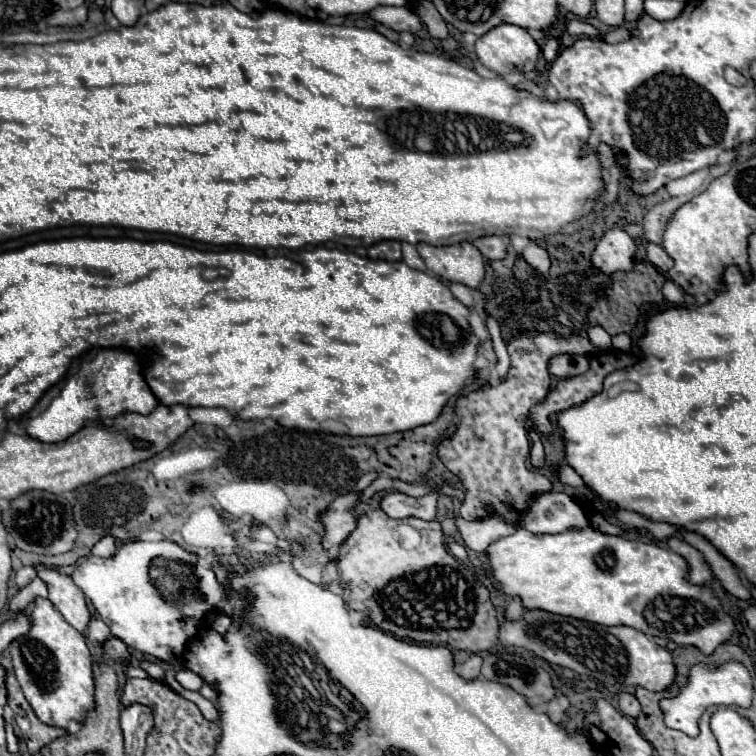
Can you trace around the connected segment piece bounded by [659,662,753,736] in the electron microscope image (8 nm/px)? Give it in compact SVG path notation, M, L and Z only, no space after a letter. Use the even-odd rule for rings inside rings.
M725 662L719 666L709 666L709 664L695 664L689 670L687 684L677 690L671 698L663 698L659 702L665 724L669 728L681 730L687 736L697 736L699 734L699 718L711 704L735 704L739 708L749 708L753 700L753 680L749 670L741 662Z

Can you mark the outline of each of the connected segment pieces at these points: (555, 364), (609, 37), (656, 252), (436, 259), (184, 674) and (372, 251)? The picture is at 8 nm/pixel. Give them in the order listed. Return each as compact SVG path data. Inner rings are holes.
M563 354L551 360L549 364L549 372L557 378L571 378L571 376L579 376L589 368L589 360L587 356L571 356L571 354Z
M619 26L619 28L611 28L607 34L605 34L605 40L607 42L623 42L623 40L627 40L631 36L631 32L625 28L625 26Z
M647 244L647 260L659 270L659 272L667 272L669 268L673 268L673 260L665 254L663 246L657 244Z
M471 242L451 246L417 244L417 250L419 256L425 260L427 270L443 280L461 282L469 288L477 288L485 276L485 260Z
M181 670L177 672L177 680L181 686L189 688L189 690L199 690L205 682L201 682L201 678L197 678L197 674L193 674L191 670Z
M393 240L377 242L367 250L369 258L381 258L381 260L401 260L401 244Z

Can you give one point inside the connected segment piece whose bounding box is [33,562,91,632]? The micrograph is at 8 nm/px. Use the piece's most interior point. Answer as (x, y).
(68, 599)

